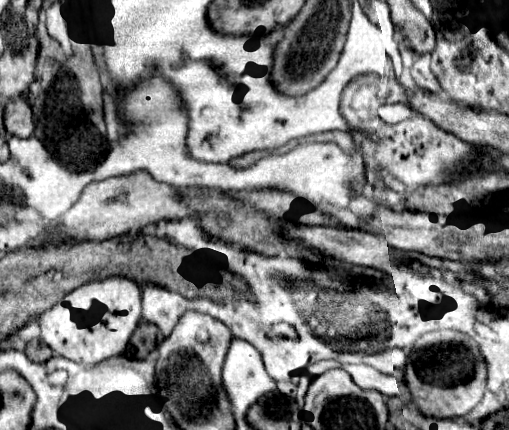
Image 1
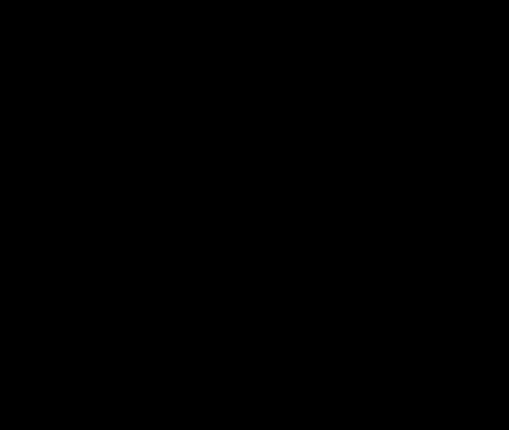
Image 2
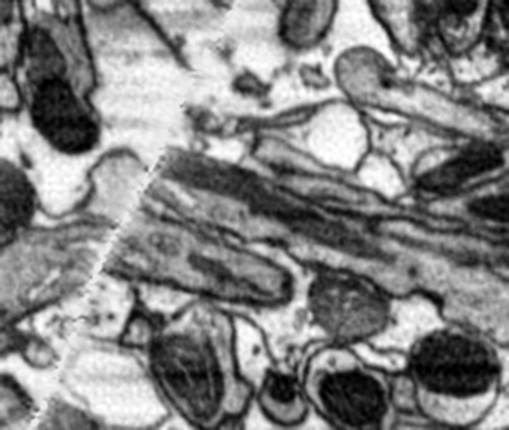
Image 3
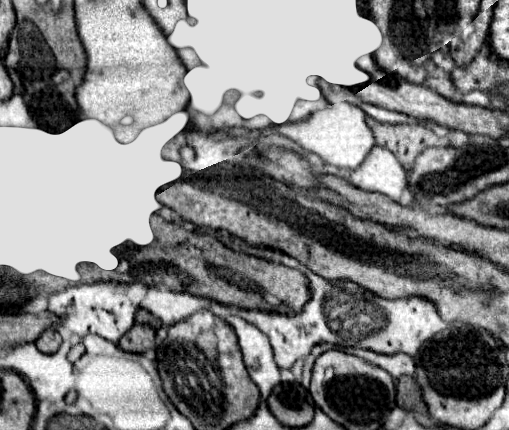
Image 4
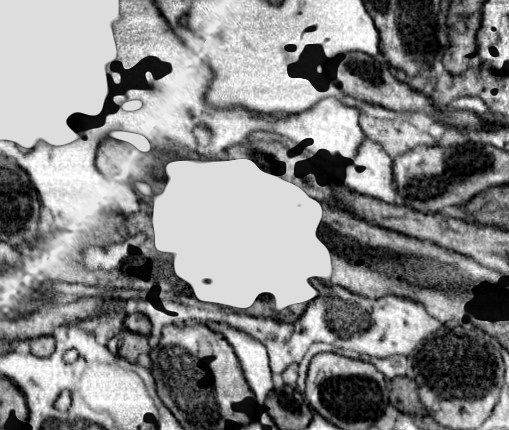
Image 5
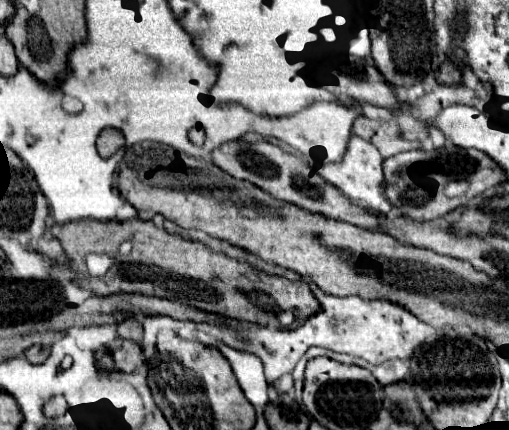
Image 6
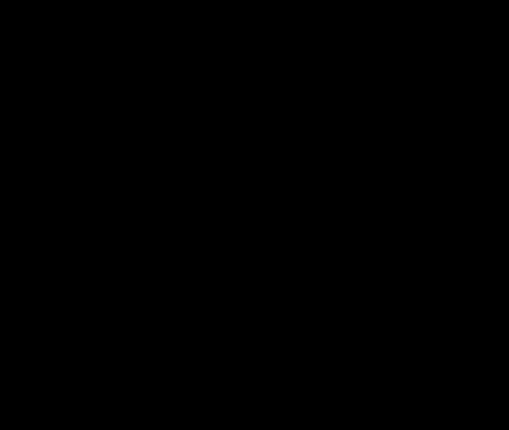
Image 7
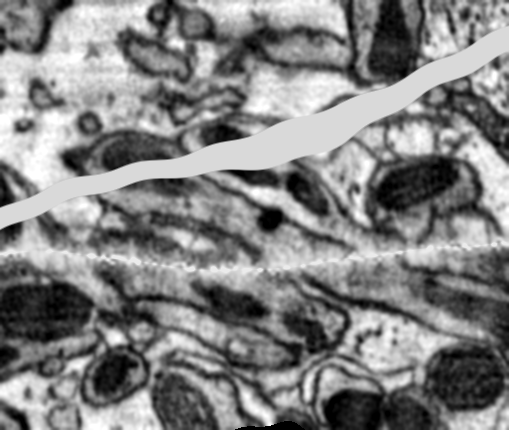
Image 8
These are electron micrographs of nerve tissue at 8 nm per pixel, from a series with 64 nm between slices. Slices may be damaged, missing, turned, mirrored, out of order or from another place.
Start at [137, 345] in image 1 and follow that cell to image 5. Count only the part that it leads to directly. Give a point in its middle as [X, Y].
[125, 345]

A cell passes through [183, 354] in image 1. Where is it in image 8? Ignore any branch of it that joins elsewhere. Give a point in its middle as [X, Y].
[200, 415]

